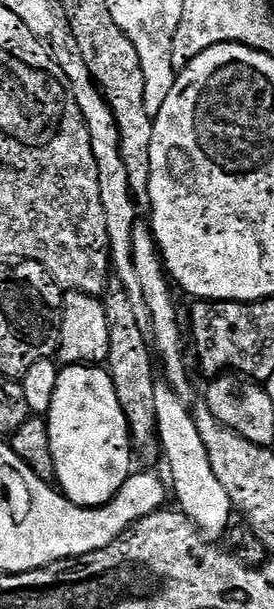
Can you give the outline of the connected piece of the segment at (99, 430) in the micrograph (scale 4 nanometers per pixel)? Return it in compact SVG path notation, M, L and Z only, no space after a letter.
M101 365L62 366L57 372L55 397L51 397L47 422L53 474L61 494L80 507L101 507L113 500L115 493L119 493L121 486L129 480L129 466L135 460L135 455L131 450L129 422L123 413L123 405L119 405L119 397L108 370Z

